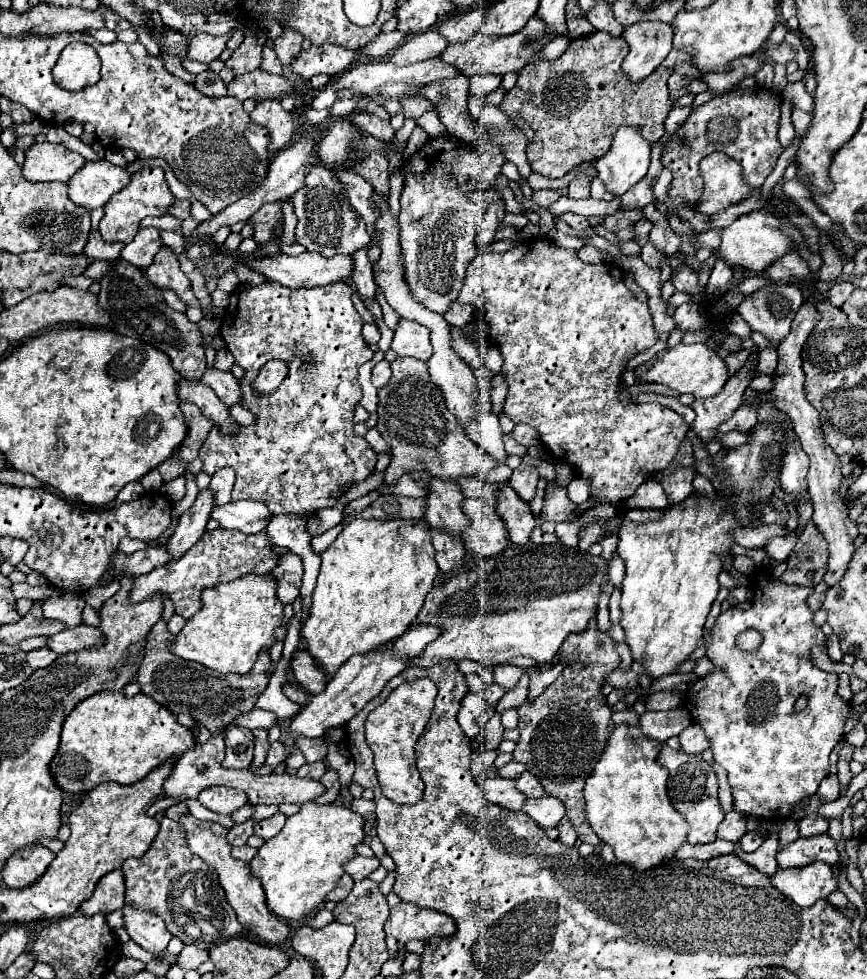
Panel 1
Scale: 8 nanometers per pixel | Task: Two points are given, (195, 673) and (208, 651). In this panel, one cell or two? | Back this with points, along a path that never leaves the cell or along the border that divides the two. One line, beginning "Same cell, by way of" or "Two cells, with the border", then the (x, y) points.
Two cells, with the border (176, 637), (176, 640), (172, 643), (171, 650), (173, 654), (180, 656), (183, 660), (198, 662), (208, 669), (224, 675), (230, 673), (241, 674)

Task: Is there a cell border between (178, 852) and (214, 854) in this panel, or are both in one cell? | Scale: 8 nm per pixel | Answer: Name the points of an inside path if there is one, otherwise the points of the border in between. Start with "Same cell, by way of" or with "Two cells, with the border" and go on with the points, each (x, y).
Two cells, with the border (180, 823), (186, 832), (188, 847), (191, 849), (191, 852), (200, 856), (208, 865), (212, 866), (225, 893)

